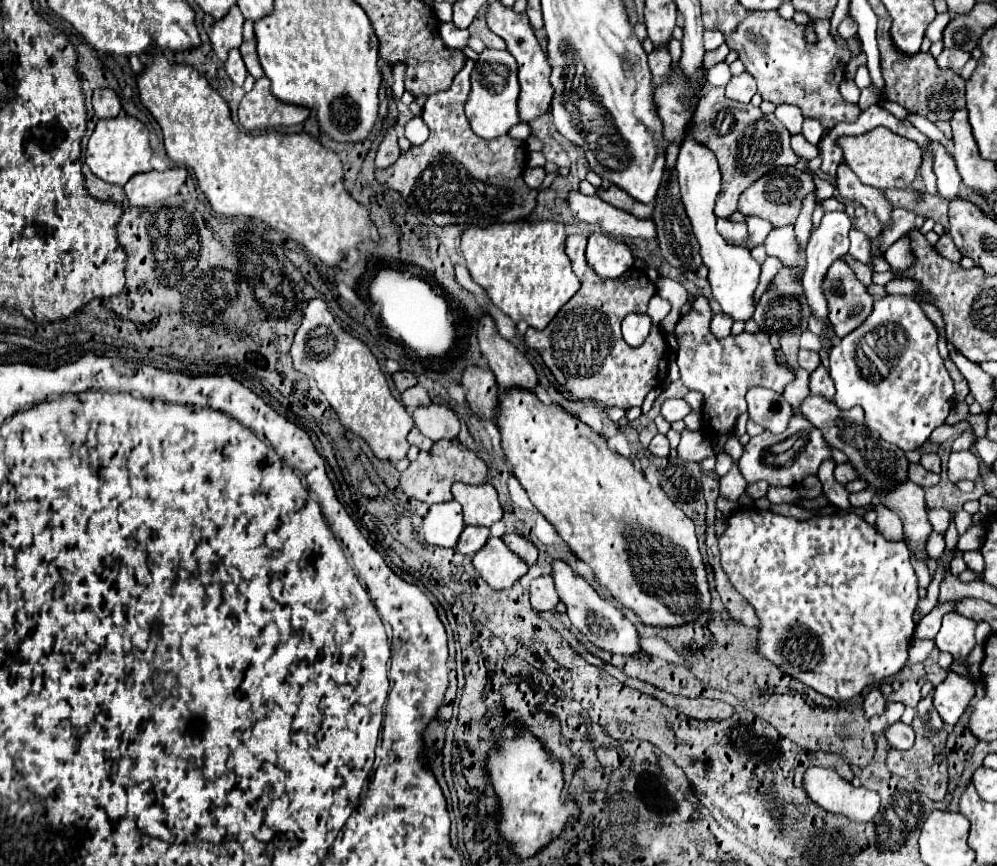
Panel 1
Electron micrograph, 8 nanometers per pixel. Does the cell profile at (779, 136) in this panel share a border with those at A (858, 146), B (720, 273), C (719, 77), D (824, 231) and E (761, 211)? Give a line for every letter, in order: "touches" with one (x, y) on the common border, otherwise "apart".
A: apart
B: touches (717, 163)
C: touches (716, 86)
D: apart
E: touches (759, 178)

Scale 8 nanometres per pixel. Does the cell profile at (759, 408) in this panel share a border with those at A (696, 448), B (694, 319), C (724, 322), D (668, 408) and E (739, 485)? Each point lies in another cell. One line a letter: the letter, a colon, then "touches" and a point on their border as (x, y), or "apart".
A: apart
B: touches (762, 386)
C: apart
D: apart
E: apart

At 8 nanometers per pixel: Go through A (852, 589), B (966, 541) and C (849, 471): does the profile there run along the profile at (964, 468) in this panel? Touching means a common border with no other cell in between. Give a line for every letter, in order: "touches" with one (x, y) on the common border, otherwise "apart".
A: apart
B: apart
C: apart

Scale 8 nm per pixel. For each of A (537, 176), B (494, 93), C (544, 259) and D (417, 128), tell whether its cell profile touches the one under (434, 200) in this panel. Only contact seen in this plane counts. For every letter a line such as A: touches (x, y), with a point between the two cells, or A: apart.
A: touches (525, 182)
B: touches (468, 119)
C: touches (497, 222)
D: touches (428, 133)

